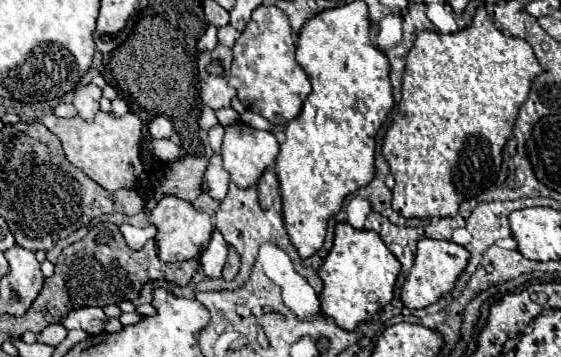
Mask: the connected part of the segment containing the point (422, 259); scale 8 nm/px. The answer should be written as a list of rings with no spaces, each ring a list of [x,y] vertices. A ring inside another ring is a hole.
[[[423,238],[417,244],[417,254],[415,254],[415,264],[401,288],[401,300],[407,308],[427,308],[429,304],[437,302],[441,296],[453,290],[459,274],[465,270],[469,262],[469,252],[455,244],[455,242],[445,242],[445,240],[431,240]]]

